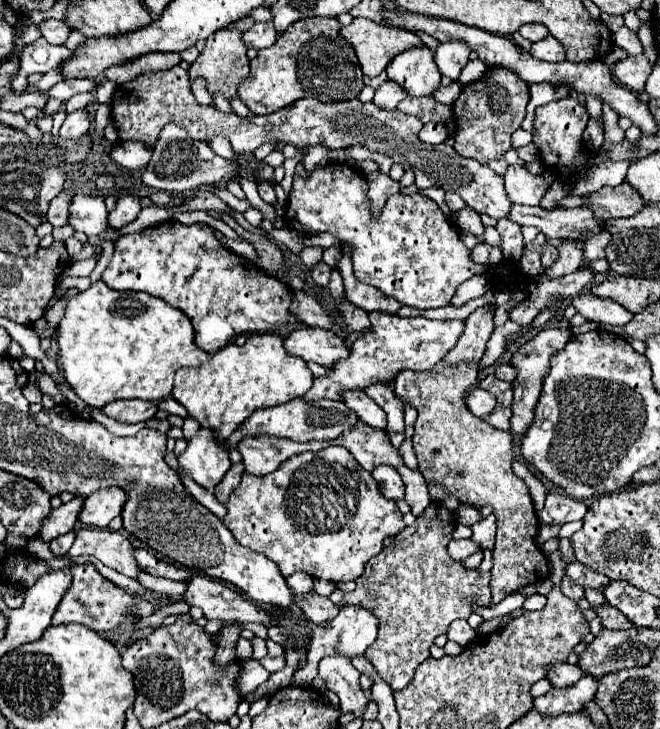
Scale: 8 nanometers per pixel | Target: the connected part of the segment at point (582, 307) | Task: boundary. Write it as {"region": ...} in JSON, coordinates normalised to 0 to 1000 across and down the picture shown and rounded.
{"region":[[[895,401],[880,403],[868,409],[865,414],[880,433],[889,439],[908,442],[908,444],[923,444],[923,447],[947,447],[950,442],[959,439],[959,431],[950,428],[941,417],[932,417],[929,412],[898,406]]]}

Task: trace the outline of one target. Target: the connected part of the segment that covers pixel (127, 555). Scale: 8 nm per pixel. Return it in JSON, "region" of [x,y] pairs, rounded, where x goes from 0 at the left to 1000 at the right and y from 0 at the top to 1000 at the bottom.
{"region":[[[120,724],[111,752],[105,763],[135,760],[153,768],[159,776],[208,796],[214,779],[205,774],[205,757],[192,735],[183,730],[168,727],[147,727],[147,724]]]}

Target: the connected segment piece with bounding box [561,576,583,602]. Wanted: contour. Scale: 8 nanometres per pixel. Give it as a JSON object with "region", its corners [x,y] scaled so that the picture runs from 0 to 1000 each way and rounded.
{"region":[[[859,790],[850,798],[850,809],[856,812],[856,818],[862,818],[871,826],[883,820],[883,807],[877,807],[877,801],[865,801],[865,796],[859,796]]]}

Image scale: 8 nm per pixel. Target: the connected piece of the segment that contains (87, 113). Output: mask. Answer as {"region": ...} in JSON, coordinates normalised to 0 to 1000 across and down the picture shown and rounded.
{"region":[[[132,148],[114,151],[114,154],[102,156],[102,165],[95,167],[89,184],[92,184],[95,189],[123,189],[123,187],[132,184],[132,178],[138,176],[138,167],[141,167],[138,151],[132,151]]]}

